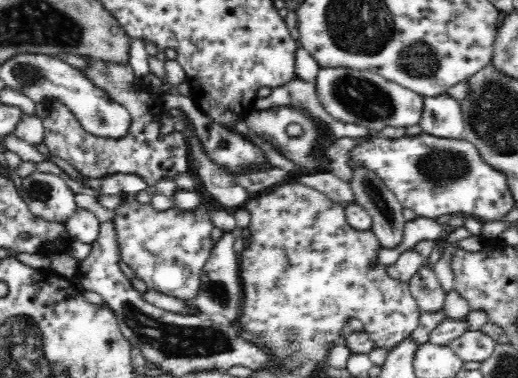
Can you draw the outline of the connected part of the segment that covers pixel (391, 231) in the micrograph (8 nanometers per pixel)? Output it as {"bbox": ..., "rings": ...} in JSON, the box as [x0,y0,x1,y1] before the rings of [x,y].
{"bbox":[349,168,403,248],"rings":[[[355,168],[349,181],[358,203],[372,218],[372,231],[383,248],[395,248],[403,238],[403,207],[384,180],[366,168]]]}

